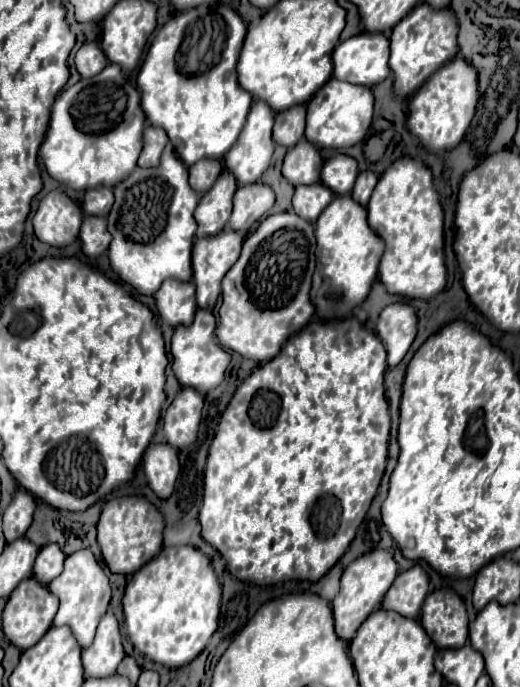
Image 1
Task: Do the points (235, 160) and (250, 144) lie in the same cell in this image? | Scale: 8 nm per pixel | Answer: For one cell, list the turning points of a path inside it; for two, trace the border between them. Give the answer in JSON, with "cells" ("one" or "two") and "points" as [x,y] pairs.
{"cells":"one","points":[[241,151]]}

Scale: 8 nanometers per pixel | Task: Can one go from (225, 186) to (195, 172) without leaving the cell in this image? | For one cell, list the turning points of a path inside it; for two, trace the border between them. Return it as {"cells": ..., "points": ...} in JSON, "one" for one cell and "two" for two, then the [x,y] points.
{"cells":"two","points":[[200,195],[206,193],[206,191],[211,190],[212,185],[216,182],[216,179],[219,178],[220,173],[223,171],[224,165]]}

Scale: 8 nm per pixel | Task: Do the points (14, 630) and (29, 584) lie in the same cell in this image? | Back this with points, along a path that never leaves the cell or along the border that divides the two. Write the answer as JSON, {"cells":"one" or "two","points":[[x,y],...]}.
{"cells":"one","points":[[28,627]]}

